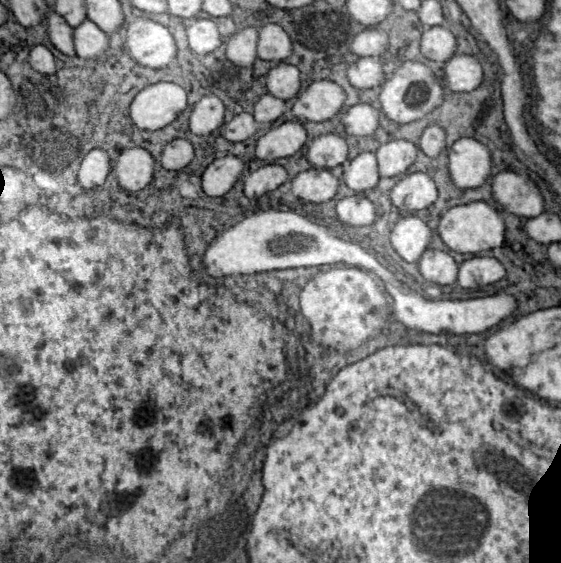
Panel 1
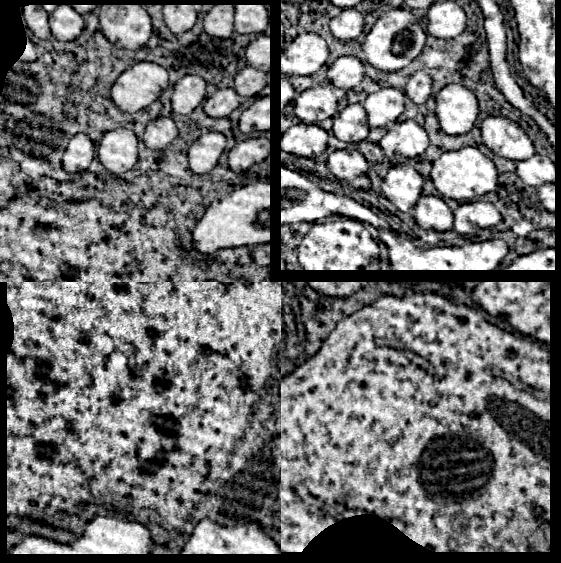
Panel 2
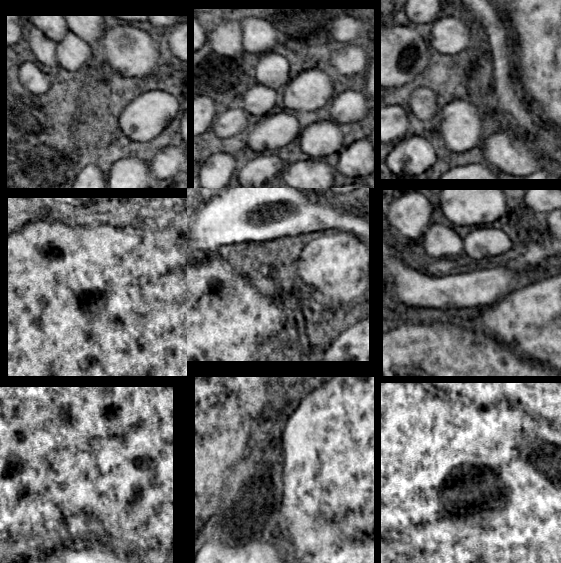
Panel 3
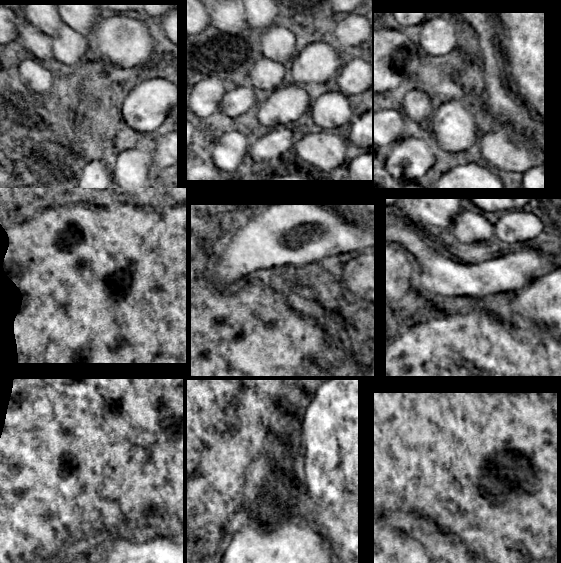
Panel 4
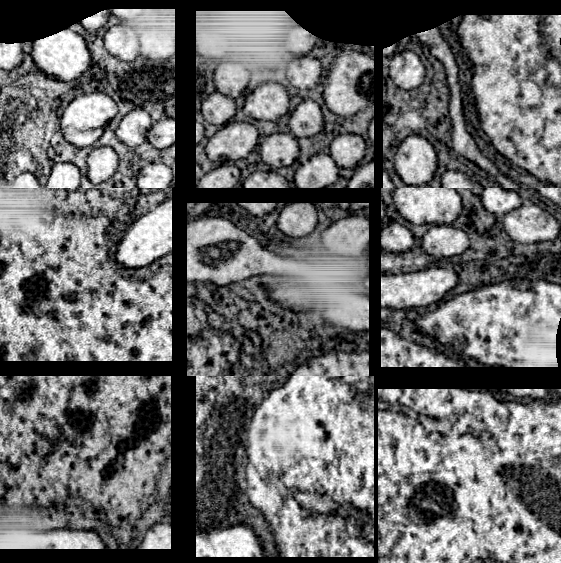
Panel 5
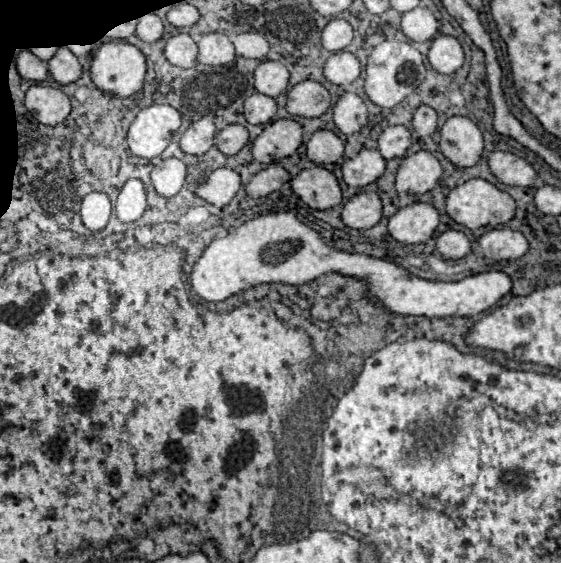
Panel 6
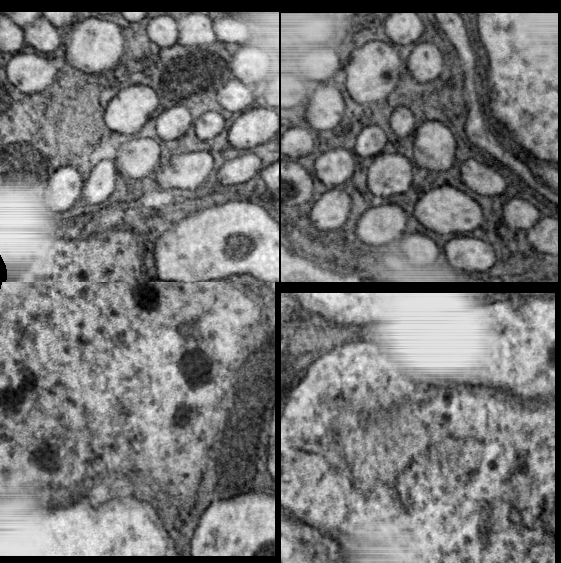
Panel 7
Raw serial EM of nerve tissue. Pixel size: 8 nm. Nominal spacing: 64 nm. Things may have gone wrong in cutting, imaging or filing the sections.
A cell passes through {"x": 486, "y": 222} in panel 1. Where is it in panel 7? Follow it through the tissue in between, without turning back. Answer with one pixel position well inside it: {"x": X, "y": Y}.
{"x": 443, "y": 210}

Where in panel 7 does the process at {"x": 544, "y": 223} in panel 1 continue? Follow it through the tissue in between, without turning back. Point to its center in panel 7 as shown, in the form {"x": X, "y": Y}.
{"x": 519, "y": 215}

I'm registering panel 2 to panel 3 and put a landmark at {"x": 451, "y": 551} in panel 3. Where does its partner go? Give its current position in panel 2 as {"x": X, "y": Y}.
{"x": 432, "y": 520}

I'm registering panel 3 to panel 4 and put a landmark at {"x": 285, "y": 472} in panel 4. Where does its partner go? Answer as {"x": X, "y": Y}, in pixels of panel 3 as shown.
{"x": 262, "y": 479}

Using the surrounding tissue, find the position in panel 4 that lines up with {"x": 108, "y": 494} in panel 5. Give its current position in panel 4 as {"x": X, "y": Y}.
{"x": 193, "y": 498}

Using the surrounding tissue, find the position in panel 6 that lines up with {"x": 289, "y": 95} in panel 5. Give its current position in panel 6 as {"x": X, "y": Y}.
{"x": 334, "y": 92}

